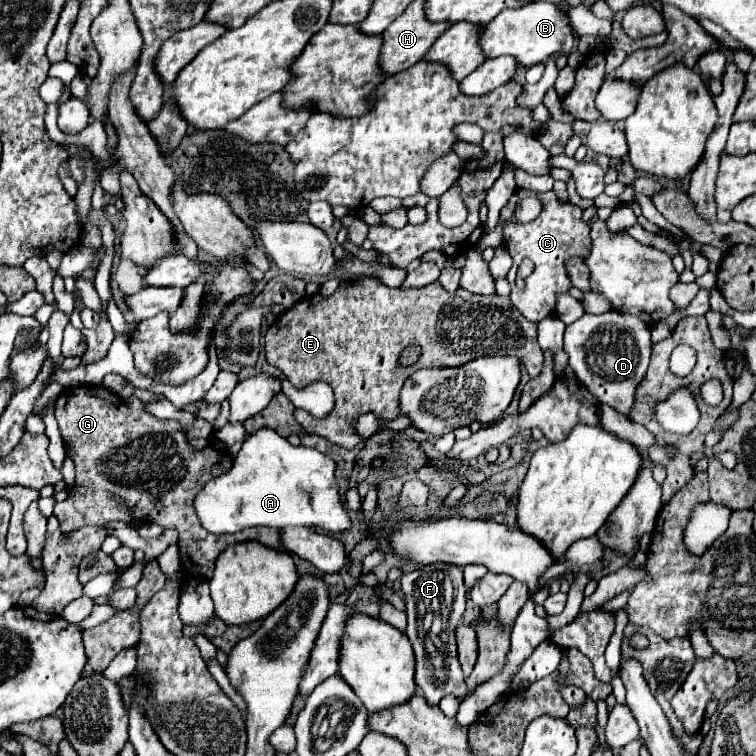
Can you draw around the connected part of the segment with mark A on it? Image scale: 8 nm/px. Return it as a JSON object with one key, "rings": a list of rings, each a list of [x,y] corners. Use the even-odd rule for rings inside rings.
{"rings":[[[262,428],[244,438],[232,468],[204,486],[194,508],[212,534],[232,534],[248,526],[310,526],[336,534],[350,528],[350,518],[340,502],[334,468],[334,460],[316,448],[296,448],[276,430]]]}

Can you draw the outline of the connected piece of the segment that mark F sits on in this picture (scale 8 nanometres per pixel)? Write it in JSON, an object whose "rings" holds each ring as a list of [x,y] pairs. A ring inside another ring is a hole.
{"rings":[[[434,564],[418,566],[402,576],[402,590],[408,614],[406,636],[412,642],[416,654],[416,686],[422,690],[430,704],[438,704],[446,694],[466,696],[468,688],[464,674],[456,658],[454,630],[466,608],[466,586],[462,580],[462,568]]]}

